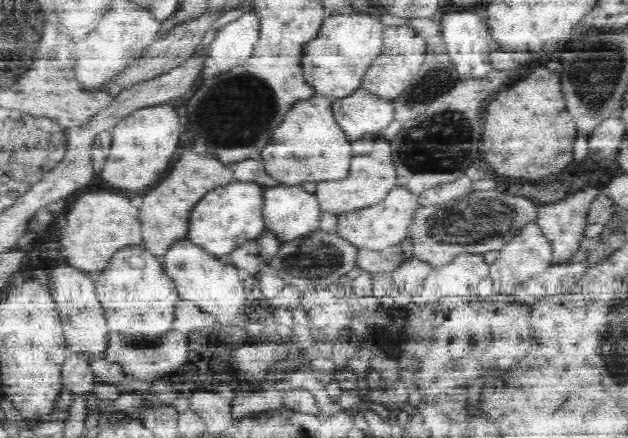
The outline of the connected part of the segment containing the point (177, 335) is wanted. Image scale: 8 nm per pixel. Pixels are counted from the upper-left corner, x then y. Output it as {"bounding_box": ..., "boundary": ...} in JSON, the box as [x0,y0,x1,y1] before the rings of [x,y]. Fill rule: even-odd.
{"bounding_box":[106,331,191,381],"boundary":[[[171,331],[162,337],[157,346],[152,348],[127,347],[125,340],[115,337],[117,333],[111,332],[110,347],[106,351],[106,359],[110,362],[119,363],[125,371],[125,375],[132,376],[137,380],[158,381],[164,376],[177,373],[181,365],[191,361],[191,337],[183,331]]]}

